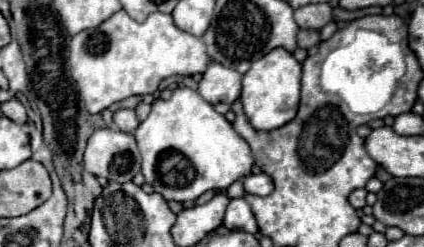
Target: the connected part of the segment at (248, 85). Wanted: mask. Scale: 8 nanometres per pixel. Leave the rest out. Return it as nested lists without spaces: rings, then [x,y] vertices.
[[[277,47],[265,57],[257,59],[251,69],[243,75],[243,89],[241,89],[241,103],[243,103],[243,113],[257,131],[273,131],[277,127],[283,127],[289,123],[299,105],[299,89],[301,89],[301,63],[297,59]]]

